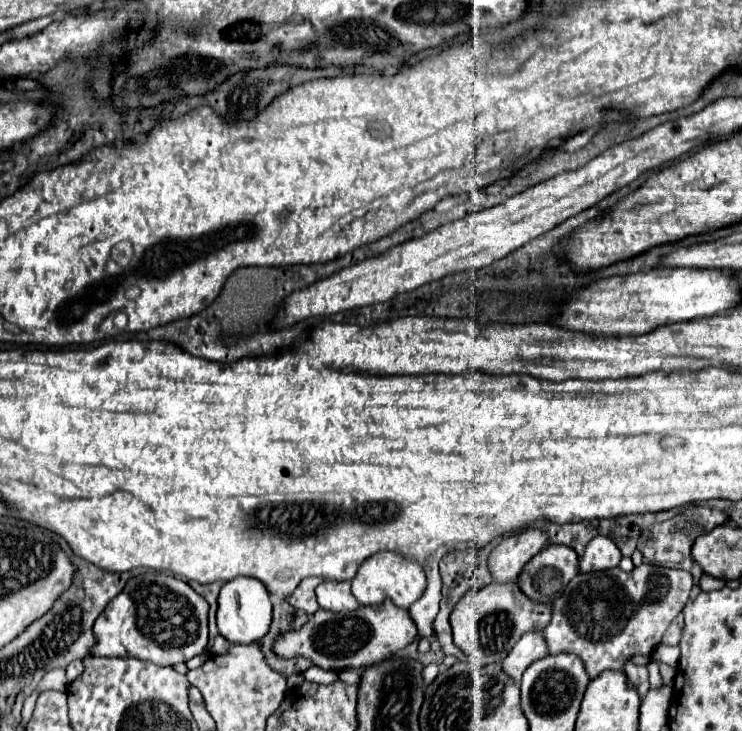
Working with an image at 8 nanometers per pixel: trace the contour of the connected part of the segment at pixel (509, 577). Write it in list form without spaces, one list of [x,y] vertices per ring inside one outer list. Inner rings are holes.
[[[532,528],[504,538],[488,558],[492,578],[496,582],[516,582],[524,564],[544,548],[546,540],[544,532]]]

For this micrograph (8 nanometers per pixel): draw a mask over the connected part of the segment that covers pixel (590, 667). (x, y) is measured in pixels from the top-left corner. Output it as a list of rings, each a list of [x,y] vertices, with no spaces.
[[[640,564],[632,572],[612,568],[604,572],[578,574],[552,604],[552,620],[542,630],[548,654],[576,654],[584,662],[590,678],[596,678],[604,670],[622,670],[632,656],[650,656],[654,652],[670,620],[674,620],[684,610],[684,602],[688,602],[690,590],[692,574],[688,570],[672,570],[652,564]]]

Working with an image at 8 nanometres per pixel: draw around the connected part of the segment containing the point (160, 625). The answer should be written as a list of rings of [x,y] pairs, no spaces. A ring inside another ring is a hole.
[[[148,572],[148,574],[138,574],[134,578],[128,580],[126,588],[116,596],[112,598],[112,602],[104,608],[104,612],[100,614],[100,618],[96,618],[94,622],[94,638],[96,638],[96,644],[92,646],[92,656],[122,656],[122,658],[138,658],[138,660],[148,660],[148,662],[154,662],[158,666],[174,666],[178,662],[186,662],[188,658],[200,654],[206,650],[208,646],[208,602],[204,602],[204,598],[200,594],[196,594],[184,580],[180,578],[174,578],[174,576],[166,576],[166,574],[158,574],[158,572]]]

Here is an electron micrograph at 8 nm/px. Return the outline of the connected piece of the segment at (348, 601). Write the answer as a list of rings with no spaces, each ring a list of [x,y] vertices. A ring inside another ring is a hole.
[[[322,582],[316,588],[316,598],[322,610],[350,612],[358,608],[358,602],[350,592],[350,582]]]

